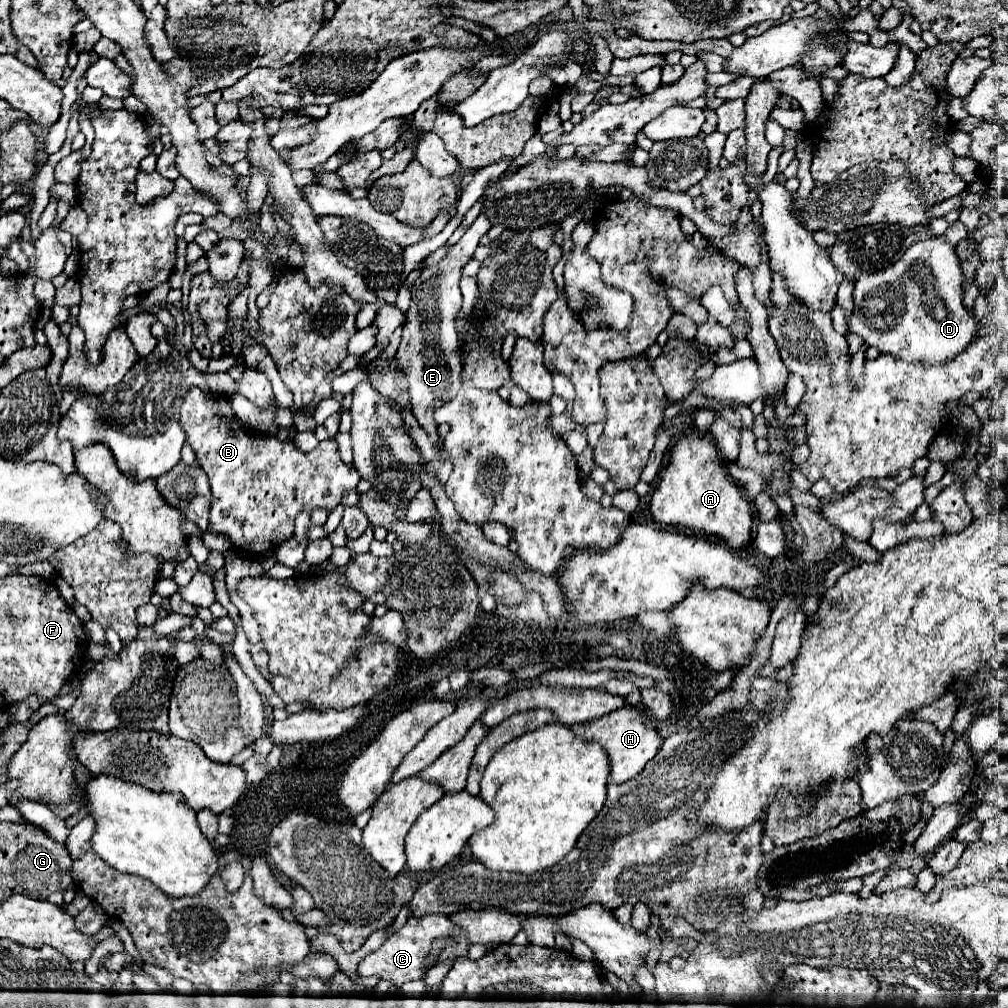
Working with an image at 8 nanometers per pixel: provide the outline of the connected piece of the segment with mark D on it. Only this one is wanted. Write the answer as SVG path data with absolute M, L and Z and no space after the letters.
M930 237L910 245L900 261L894 265L874 271L870 275L860 275L854 283L854 309L848 319L848 333L862 337L866 345L878 347L882 353L898 355L906 361L926 361L926 363L944 363L956 357L966 345L972 343L978 331L978 319L968 313L962 305L962 275L960 261L954 253L954 247L946 237Z

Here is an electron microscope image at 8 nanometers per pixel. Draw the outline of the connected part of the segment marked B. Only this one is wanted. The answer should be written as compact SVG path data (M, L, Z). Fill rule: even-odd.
M198 389L186 395L180 425L190 439L198 465L210 479L210 531L226 535L236 549L252 555L270 553L282 541L290 539L294 519L300 511L334 511L342 495L356 489L360 481L354 465L346 465L340 459L334 439L322 441L310 453L302 453L294 441L280 441L240 429L234 419L228 419L226 399L198 395ZM266 481L272 481L272 485L264 485Z

